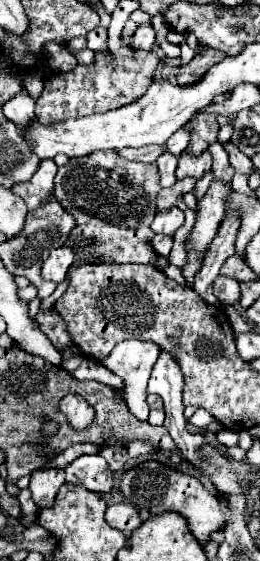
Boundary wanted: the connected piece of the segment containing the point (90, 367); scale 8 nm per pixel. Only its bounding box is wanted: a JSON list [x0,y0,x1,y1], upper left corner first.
[70,358,124,388]

